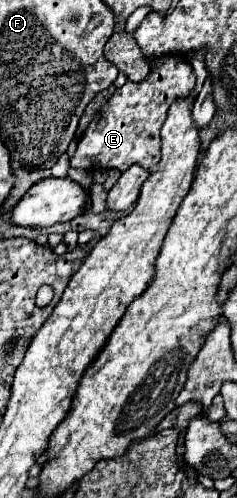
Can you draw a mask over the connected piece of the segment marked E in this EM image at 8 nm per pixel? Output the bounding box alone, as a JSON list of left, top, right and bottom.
[71,56,195,172]

